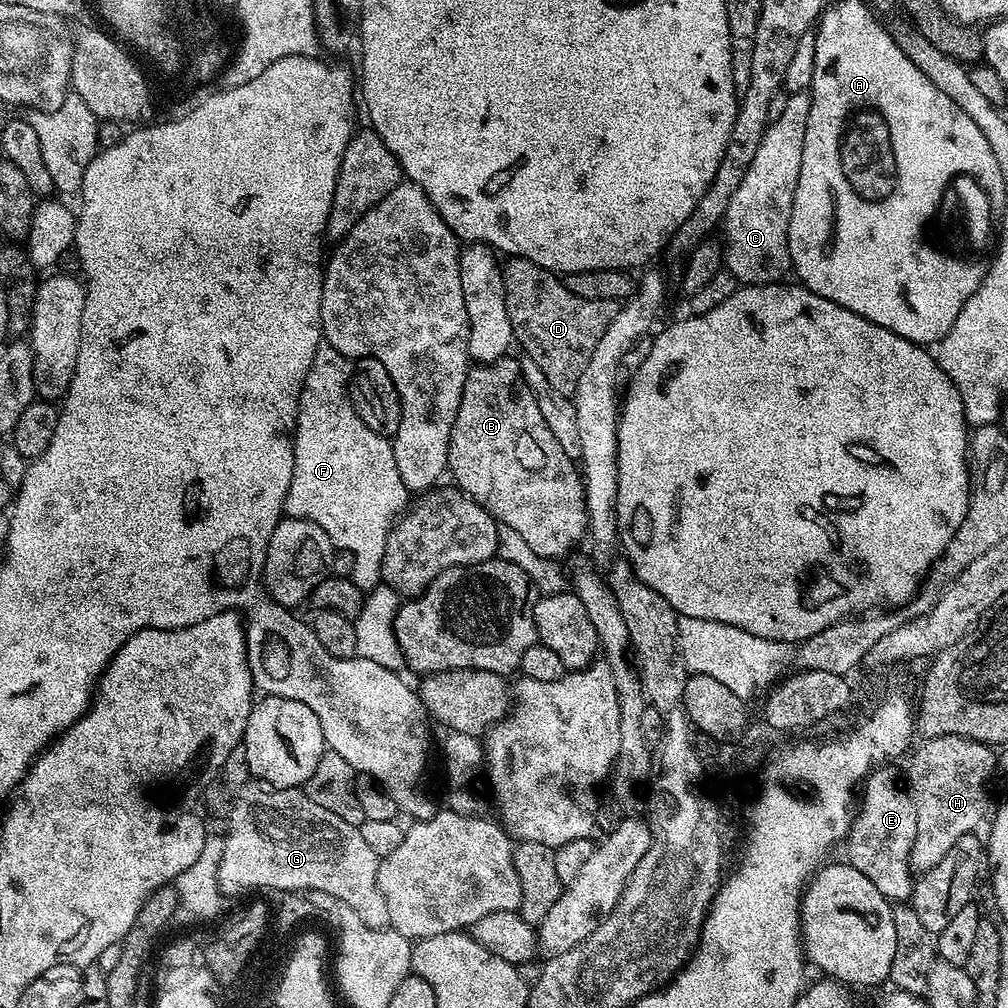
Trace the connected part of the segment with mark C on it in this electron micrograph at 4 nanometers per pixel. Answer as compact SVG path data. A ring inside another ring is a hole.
M807 91L791 93L786 102L786 110L782 110L780 116L775 117L769 123L768 129L764 132L762 138L762 146L758 146L758 154L754 154L754 162L748 167L748 173L746 178L742 178L742 186L738 186L738 190L734 194L734 198L730 202L730 206L726 210L724 219L722 221L722 232L724 228L724 236L728 239L728 249L724 248L722 252L722 260L726 265L727 271L731 273L741 285L747 286L750 284L775 284L785 279L784 275L789 275L790 261L788 258L788 219L792 213L792 203L794 202L794 194L796 193L796 187L798 186L798 174L802 170L802 146L804 145L804 139L806 138L806 126L808 125L808 119L810 118L810 106L812 105L811 95Z

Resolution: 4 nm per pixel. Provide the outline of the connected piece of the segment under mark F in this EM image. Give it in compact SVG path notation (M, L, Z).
M317 358L306 374L300 391L300 404L296 408L292 442L294 470L290 490L284 499L284 512L291 519L309 520L322 526L339 551L352 555L350 579L360 589L371 590L381 583L380 563L388 541L388 529L401 509L409 503L410 492L397 476L391 443L383 435L370 431L358 418L348 397L349 379L349 373L344 373L342 365L324 358Z

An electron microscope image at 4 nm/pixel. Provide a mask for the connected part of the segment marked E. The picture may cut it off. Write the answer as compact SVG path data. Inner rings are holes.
M881 765L873 769L862 786L862 800L858 802L854 819L850 824L850 840L856 843L856 869L874 882L875 888L892 902L907 901L912 895L912 876L903 865L907 861L908 852L917 830L917 819L914 815L912 798L902 789L898 782L895 765ZM895 860L901 866L884 866Z

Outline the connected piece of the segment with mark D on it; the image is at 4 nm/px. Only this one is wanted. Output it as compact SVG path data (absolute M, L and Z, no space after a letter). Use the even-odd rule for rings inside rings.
M525 256L507 257L500 277L515 343L524 347L523 355L534 360L543 377L557 395L572 398L583 372L590 364L594 346L606 334L618 311L617 301L587 300L570 294L563 279L555 272L538 266Z

